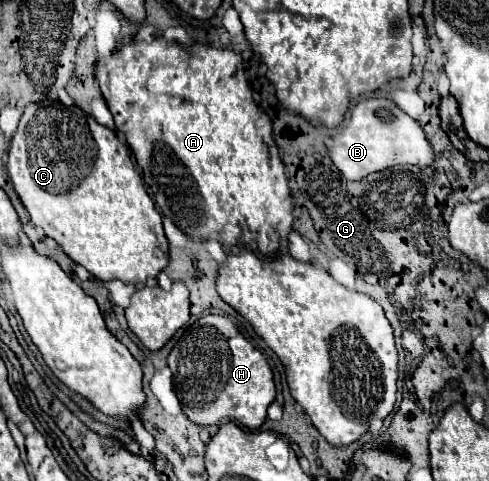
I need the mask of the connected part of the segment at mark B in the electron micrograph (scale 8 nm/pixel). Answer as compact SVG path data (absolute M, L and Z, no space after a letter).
M370 97L360 99L344 127L332 137L332 147L328 149L330 159L340 169L340 173L350 181L360 181L368 173L384 171L394 165L430 165L434 159L434 153L426 141L426 135L416 119L408 117L404 111L400 111L392 101L384 97Z

